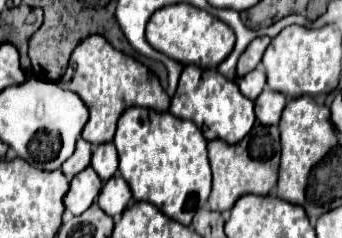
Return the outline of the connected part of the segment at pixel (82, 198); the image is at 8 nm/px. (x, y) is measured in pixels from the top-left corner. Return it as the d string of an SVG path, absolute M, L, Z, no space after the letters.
M86 168L72 178L70 190L64 196L64 206L72 214L82 214L84 210L90 208L94 198L100 194L100 188L102 188L102 180L98 178L98 174L92 168Z

